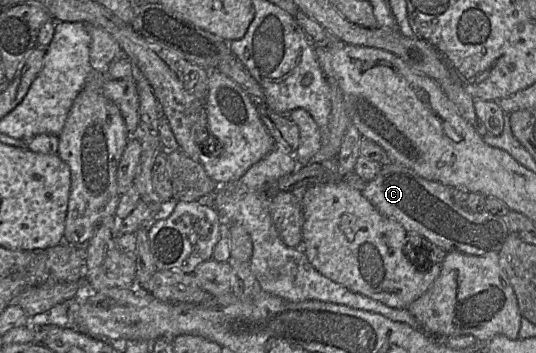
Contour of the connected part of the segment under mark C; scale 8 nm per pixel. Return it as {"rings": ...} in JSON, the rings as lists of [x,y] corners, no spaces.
{"rings":[[[397,163],[383,165],[377,176],[360,190],[381,214],[399,222],[408,233],[419,234],[446,252],[457,251],[476,256],[499,254],[510,234],[503,217],[486,210],[469,212],[455,204],[452,188],[427,180]]]}

